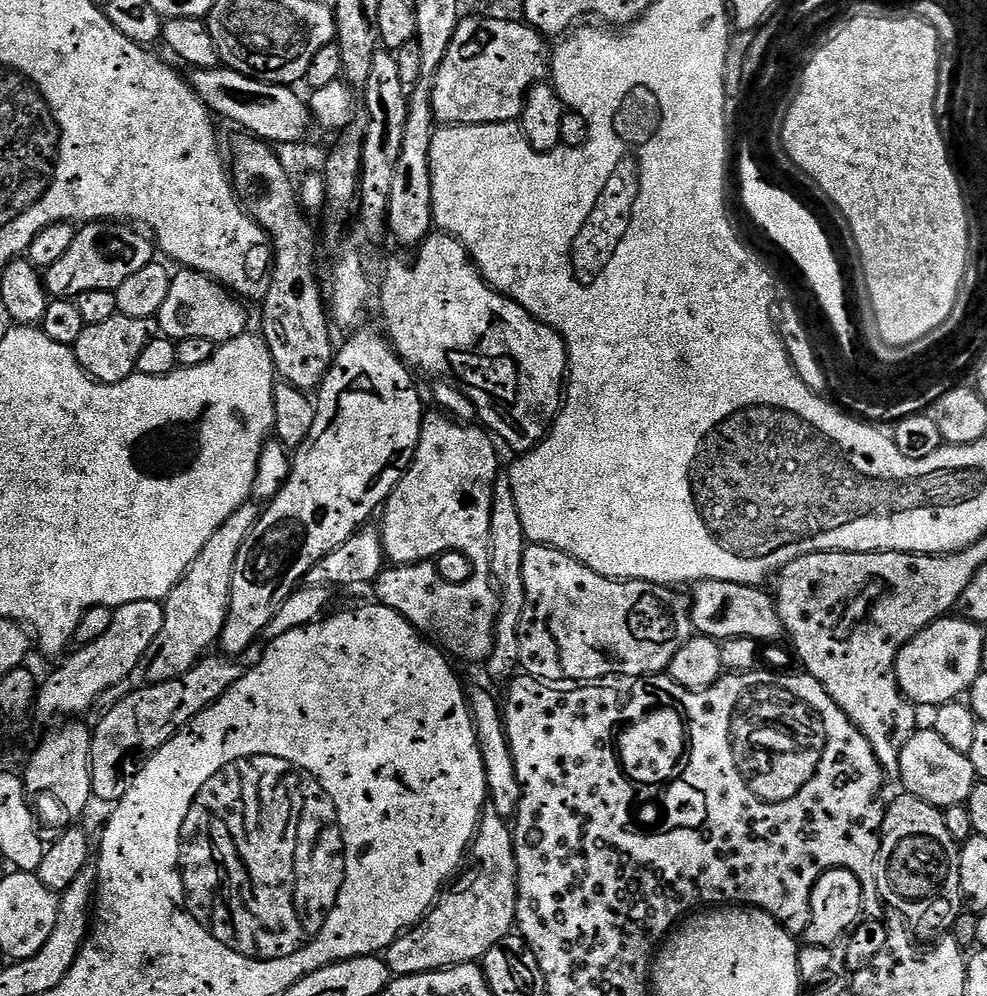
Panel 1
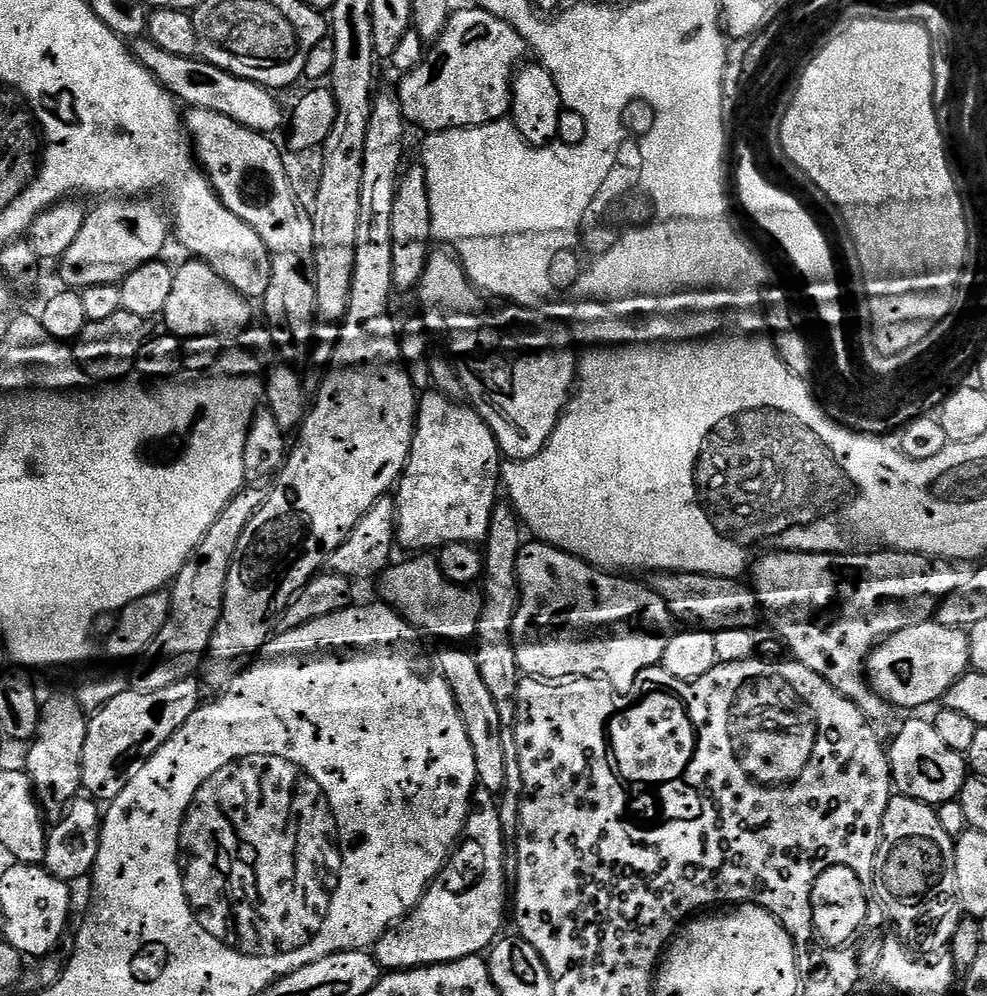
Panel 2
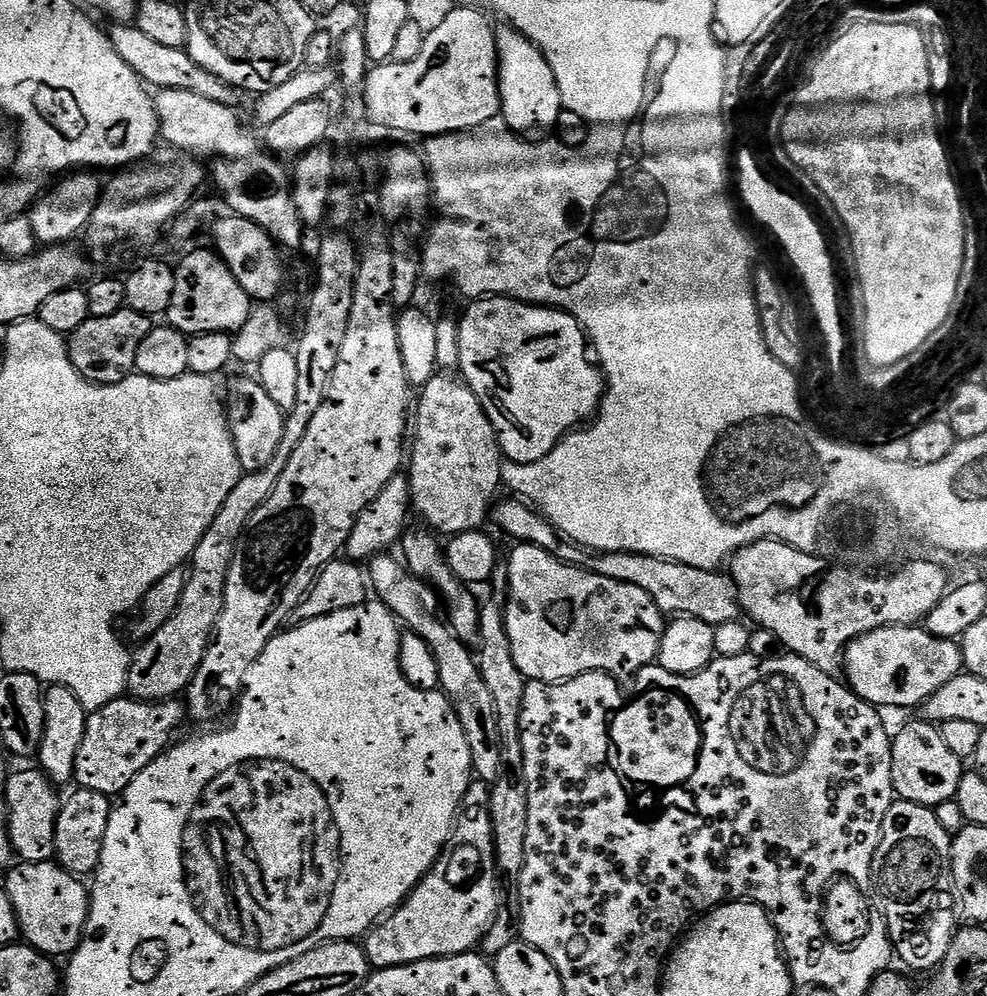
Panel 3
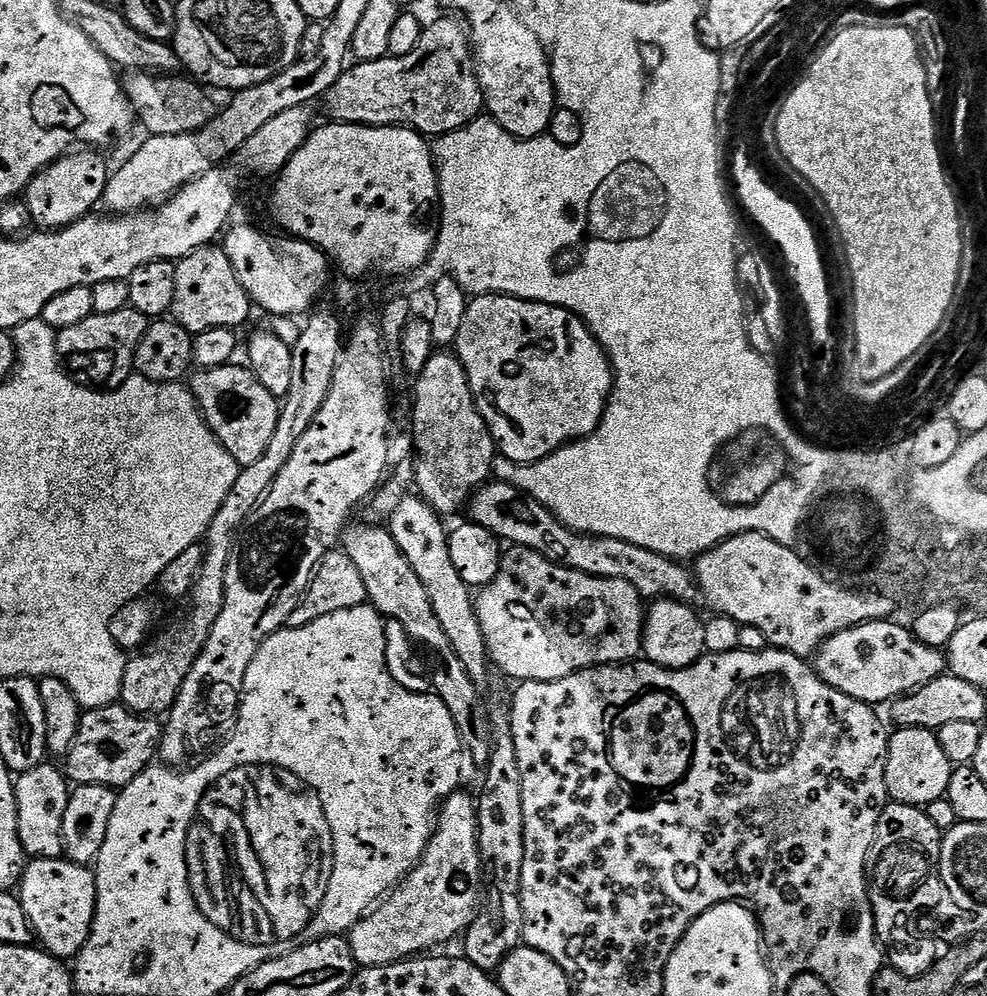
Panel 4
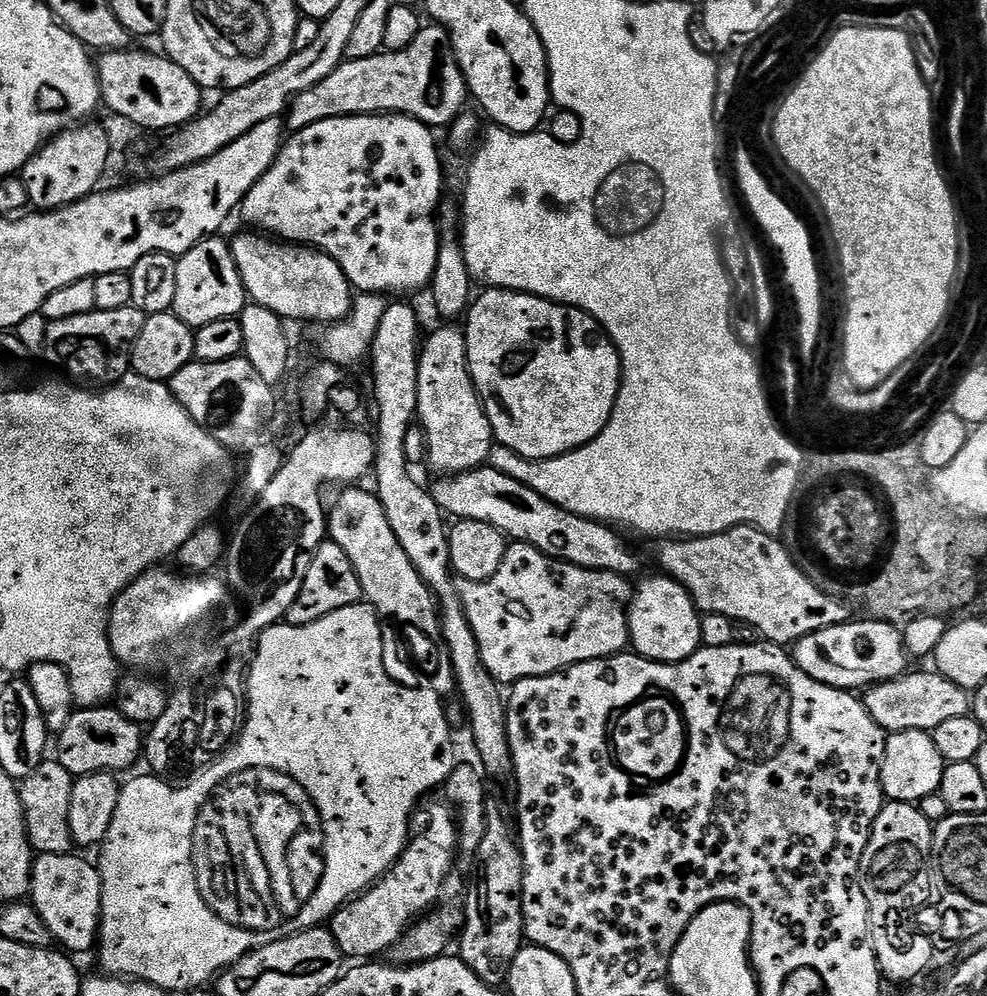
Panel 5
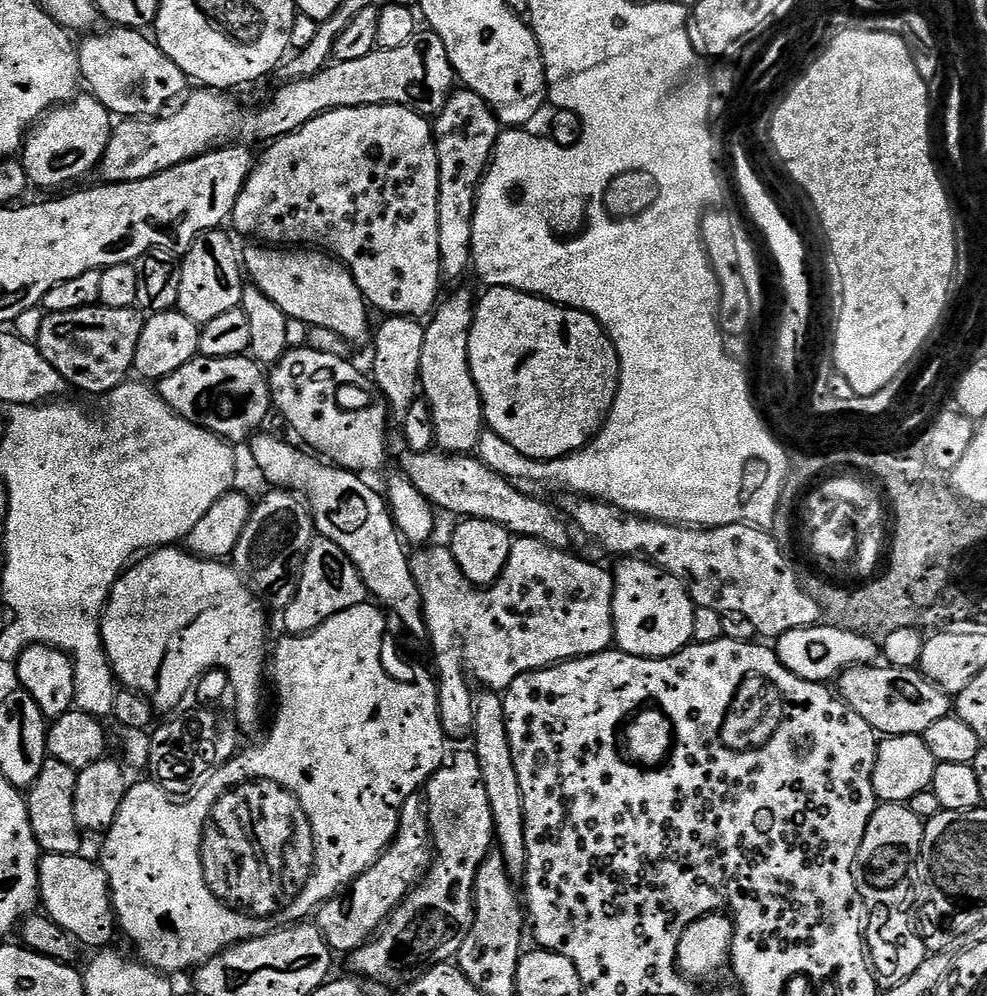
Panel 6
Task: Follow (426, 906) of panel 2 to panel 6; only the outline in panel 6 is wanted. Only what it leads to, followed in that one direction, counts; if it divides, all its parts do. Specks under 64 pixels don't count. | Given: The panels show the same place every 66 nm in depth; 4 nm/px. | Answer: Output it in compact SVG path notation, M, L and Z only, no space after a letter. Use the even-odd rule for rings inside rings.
M416 791L406 798L400 807L400 825L396 837L386 851L375 857L366 871L356 877L347 889L348 897L337 894L325 900L314 916L322 938L333 953L351 954L376 935L376 929L387 920L389 914L405 900L424 878L434 859L432 837L428 827L428 802L423 791Z

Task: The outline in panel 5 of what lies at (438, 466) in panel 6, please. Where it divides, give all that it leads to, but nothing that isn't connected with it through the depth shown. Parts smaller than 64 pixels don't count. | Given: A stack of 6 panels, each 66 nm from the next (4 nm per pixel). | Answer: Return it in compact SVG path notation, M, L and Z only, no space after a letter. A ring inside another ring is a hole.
M481 466L469 472L460 472L457 476L446 476L437 479L436 485L431 485L430 491L434 502L449 517L456 520L473 520L474 522L486 522L497 528L509 541L522 544L532 544L542 554L546 554L552 560L561 560L574 566L589 568L595 572L613 572L625 578L632 575L640 568L640 556L632 552L632 548L619 536L621 533L615 527L609 526L599 520L588 520L573 512L567 512L565 508L556 505L556 501L547 500L542 494L538 494L529 484L518 482L506 474L502 474L497 468Z

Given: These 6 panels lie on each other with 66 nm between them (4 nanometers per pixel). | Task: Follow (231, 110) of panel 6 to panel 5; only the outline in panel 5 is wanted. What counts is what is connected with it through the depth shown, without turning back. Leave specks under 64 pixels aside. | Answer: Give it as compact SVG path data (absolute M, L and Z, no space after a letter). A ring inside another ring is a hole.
M421 27L418 38L397 52L384 50L379 56L345 59L334 74L292 99L286 113L287 131L300 132L326 118L377 114L412 116L433 130L447 129L465 111L464 103L469 103L470 93L448 31L431 27Z

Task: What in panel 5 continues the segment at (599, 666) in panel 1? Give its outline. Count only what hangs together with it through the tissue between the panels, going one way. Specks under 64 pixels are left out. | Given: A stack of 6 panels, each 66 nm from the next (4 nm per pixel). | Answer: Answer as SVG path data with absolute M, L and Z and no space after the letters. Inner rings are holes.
M509 543L508 552L498 566L498 574L477 584L457 579L456 589L466 618L478 638L478 650L486 670L501 685L511 686L531 676L549 676L587 660L619 656L629 647L628 605L630 584L613 572L595 572L582 566L552 560L532 544Z

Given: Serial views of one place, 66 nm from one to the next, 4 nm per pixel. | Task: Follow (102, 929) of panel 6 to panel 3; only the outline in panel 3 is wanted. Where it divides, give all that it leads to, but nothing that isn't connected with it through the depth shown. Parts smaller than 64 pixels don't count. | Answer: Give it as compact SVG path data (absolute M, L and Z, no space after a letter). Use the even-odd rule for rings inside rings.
M20 862L8 874L6 881L8 897L20 923L21 937L36 951L43 952L49 958L57 958L56 956L64 958L75 952L80 941L84 939L84 927L88 921L90 892L85 881L79 876L70 874L55 862L46 864Z

